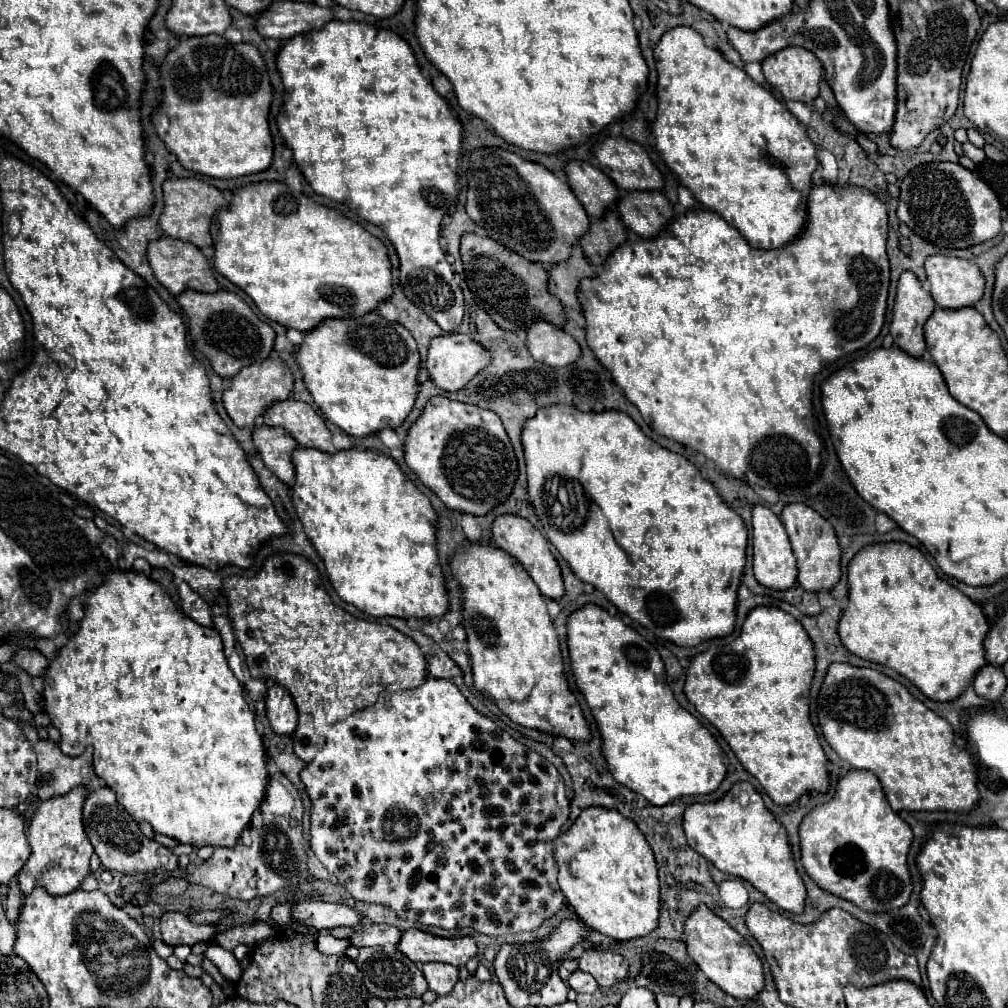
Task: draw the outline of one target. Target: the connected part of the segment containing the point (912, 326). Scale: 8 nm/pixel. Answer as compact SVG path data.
M902 272L894 304L894 320L890 324L890 334L900 350L916 358L926 352L924 324L934 310L936 302L930 292L922 288L922 282L914 272Z

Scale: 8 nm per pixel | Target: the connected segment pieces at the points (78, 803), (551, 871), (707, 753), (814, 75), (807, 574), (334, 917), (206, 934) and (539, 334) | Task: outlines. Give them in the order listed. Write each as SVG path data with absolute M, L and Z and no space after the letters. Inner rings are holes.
M78 786L66 796L40 802L34 818L28 824L28 840L32 846L32 854L24 868L18 872L22 896L28 896L34 886L42 886L54 896L64 896L74 892L90 874L90 856L94 854L94 848L86 838L82 824L82 804L86 800L86 794L88 790Z
M428 676L420 688L414 690L400 690L396 686L388 686L374 706L368 706L334 726L330 726L326 736L324 750L302 770L302 782L308 790L312 800L312 818L310 818L310 834L312 852L320 858L320 862L328 868L330 874L338 878L338 882L356 898L364 902L384 904L390 906L400 918L410 922L422 922L428 926L440 928L474 928L480 934L488 936L502 936L512 932L530 932L542 926L544 920L552 918L564 904L564 894L558 886L558 866L554 860L554 840L562 832L562 826L568 822L570 816L570 800L566 796L566 786L560 772L554 768L552 762L536 754L534 750L526 748L518 740L514 740L508 732L500 736L496 724L486 716L478 714L462 692L450 684L448 680L438 680ZM388 818L414 822L416 832L408 838L394 838L384 832L384 822Z
M588 604L568 618L568 648L576 684L598 720L606 762L620 784L642 794L654 806L674 802L682 796L700 796L718 790L730 760L698 718L678 704L666 682L664 662L650 642L640 638L640 634L618 616L610 616L604 608Z
M788 46L762 62L762 72L784 100L812 104L822 80L820 60L806 48Z
M788 504L782 510L782 522L786 526L786 532L792 542L792 550L798 560L798 570L800 570L798 582L802 584L802 588L806 588L808 592L832 590L840 582L842 550L838 546L838 538L830 522L818 516L816 510L804 504Z
M304 900L294 902L290 908L290 916L296 920L298 926L308 926L316 930L330 930L336 926L350 926L356 928L362 922L362 916L348 906L330 904L322 900Z
M164 912L160 918L160 928L162 928L162 940L172 948L180 944L194 946L196 942L206 942L212 938L212 934L216 934L214 924L208 922L196 924L180 912Z
M540 320L528 328L526 344L534 360L546 366L562 368L562 366L574 364L582 356L578 342L570 334L566 334L562 328L556 328Z

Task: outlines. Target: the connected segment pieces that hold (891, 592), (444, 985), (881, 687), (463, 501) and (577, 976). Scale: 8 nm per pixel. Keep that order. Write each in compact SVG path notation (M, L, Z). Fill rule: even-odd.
M904 542L872 544L862 548L848 566L850 598L838 626L842 644L856 656L888 666L908 678L926 698L938 702L956 700L972 684L978 668L986 666L984 638L990 630L982 608L958 588L940 580L924 554Z
M422 964L422 972L428 980L428 986L438 996L446 996L452 992L454 984L458 982L458 968L450 964Z
M832 664L820 690L818 718L824 738L842 760L856 770L870 770L880 778L884 794L896 812L970 812L980 802L978 766L966 748L962 752L962 748L956 746L952 726L916 700L900 682L880 674L878 670Z
M444 396L432 398L406 436L406 464L452 510L486 516L508 500L518 478L518 460L496 412Z
M576 970L576 972L570 974L568 986L574 988L576 992L596 992L596 990L598 990L596 980L594 980L590 974L582 972L582 970Z

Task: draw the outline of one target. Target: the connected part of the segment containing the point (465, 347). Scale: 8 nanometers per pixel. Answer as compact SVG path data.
M452 332L452 334L438 336L430 342L426 368L430 372L430 380L442 390L448 390L448 392L462 390L462 386L466 386L482 368L486 368L486 364L490 364L490 350L466 334Z

